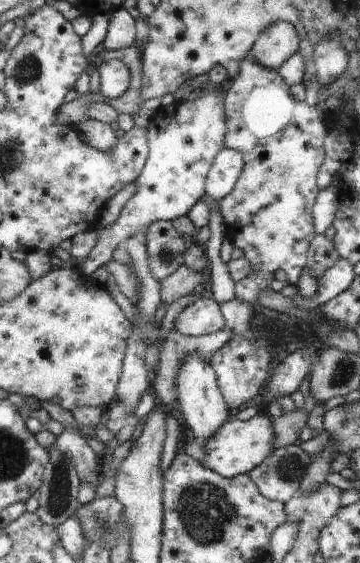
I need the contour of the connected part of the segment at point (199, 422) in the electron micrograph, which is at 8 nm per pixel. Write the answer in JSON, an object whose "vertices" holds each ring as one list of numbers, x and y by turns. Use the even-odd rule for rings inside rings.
{"vertices":[[199,353,189,355,185,365,181,367,181,375,177,376,177,387,180,388,182,413,186,418,186,426,192,428,199,445,206,448,209,439,213,439,213,435,217,435,217,431,221,431,233,419,234,414,224,395,216,367,209,363,208,359,203,359]]}

